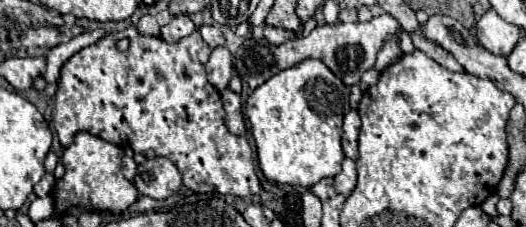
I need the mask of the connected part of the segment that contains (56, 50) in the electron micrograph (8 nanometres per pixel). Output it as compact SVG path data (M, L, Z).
M95 29L95 31L91 31L91 33L81 33L79 37L67 41L67 43L61 43L61 45L57 45L57 47L53 47L53 49L49 49L49 53L45 55L43 79L45 79L47 83L55 83L55 81L59 79L59 71L61 71L63 63L65 63L71 55L75 55L75 53L81 51L83 47L89 47L89 45L101 41L105 35L107 35L105 29Z

